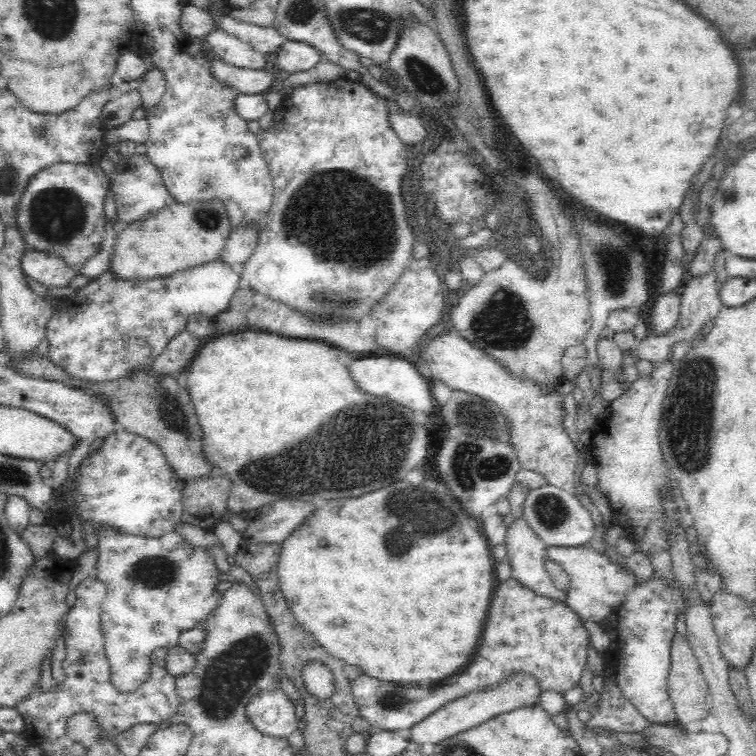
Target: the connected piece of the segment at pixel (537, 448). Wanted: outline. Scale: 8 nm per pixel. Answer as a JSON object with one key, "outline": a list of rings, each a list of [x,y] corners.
{"outline":[[[455,332],[438,335],[418,352],[422,352],[420,356],[430,367],[431,378],[446,382],[454,390],[486,398],[500,408],[510,434],[508,442],[517,450],[522,468],[544,475],[548,483],[554,486],[574,490],[574,472],[579,453],[564,424],[568,412],[564,410],[564,394],[558,392],[558,384],[548,387],[532,377],[514,373],[506,363],[502,363],[502,359],[496,359]]]}

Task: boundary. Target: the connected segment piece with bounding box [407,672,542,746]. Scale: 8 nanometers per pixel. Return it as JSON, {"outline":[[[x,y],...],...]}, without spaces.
{"outline":[[[512,672],[508,678],[504,678],[498,684],[482,687],[475,691],[463,694],[444,706],[441,706],[436,712],[417,722],[410,730],[407,731],[408,737],[413,744],[436,744],[442,739],[454,736],[458,732],[468,730],[470,727],[478,726],[498,714],[505,713],[509,710],[517,709],[521,706],[538,703],[542,687],[537,676],[527,674],[527,672]]]}

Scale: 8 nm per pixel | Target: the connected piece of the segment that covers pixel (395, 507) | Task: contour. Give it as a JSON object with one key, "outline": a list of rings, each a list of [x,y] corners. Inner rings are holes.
{"outline":[[[424,480],[420,486],[408,482],[396,482],[382,490],[354,498],[338,498],[320,504],[320,507],[302,526],[284,541],[279,568],[278,583],[285,595],[289,608],[296,619],[312,632],[324,650],[350,665],[359,666],[365,676],[393,683],[394,685],[418,688],[436,688],[468,666],[480,644],[480,636],[488,618],[488,608],[498,581],[495,577],[495,561],[491,554],[492,546],[483,533],[482,517],[470,515],[444,482]]]}

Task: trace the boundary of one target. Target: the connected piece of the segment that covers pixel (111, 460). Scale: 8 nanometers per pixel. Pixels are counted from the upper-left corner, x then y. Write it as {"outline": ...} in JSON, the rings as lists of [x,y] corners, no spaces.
{"outline":[[[114,429],[102,438],[100,448],[90,453],[80,464],[80,480],[78,480],[78,498],[76,507],[82,520],[91,520],[94,528],[98,524],[118,527],[127,534],[138,537],[154,538],[162,536],[166,531],[174,531],[175,526],[184,520],[183,516],[183,481],[177,474],[158,443],[150,441],[134,431]]]}

